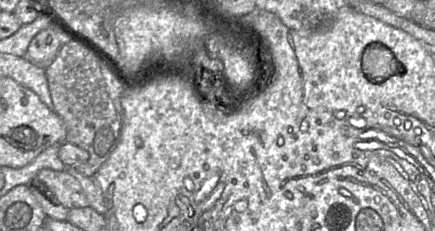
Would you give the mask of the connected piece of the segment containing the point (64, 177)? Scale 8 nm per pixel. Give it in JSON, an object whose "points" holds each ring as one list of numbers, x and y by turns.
{"points":[[42,169,37,173,37,177,67,210,89,206,79,182,66,169]]}

